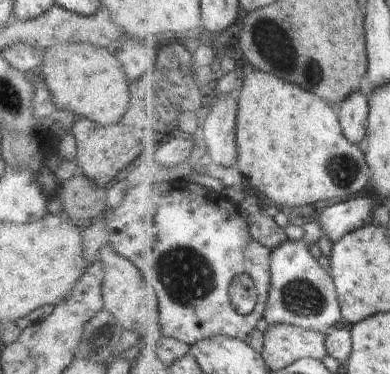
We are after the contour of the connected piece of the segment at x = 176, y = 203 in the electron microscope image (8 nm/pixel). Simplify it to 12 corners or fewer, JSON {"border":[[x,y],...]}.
{"border":[[141,184],[109,242],[157,288],[163,334],[249,339],[274,250],[238,204]]}

